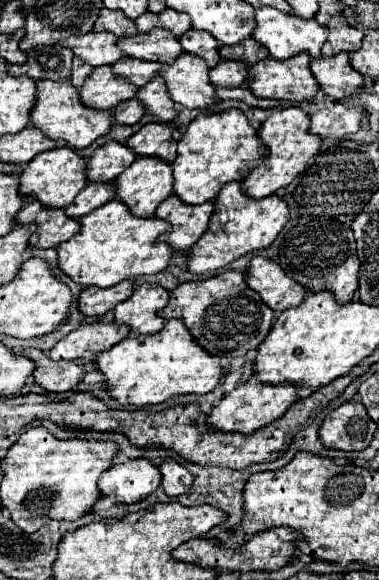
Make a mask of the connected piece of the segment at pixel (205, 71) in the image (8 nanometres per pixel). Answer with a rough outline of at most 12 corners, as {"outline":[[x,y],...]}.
{"outline":[[183,53],[163,65],[171,99],[187,109],[219,101],[209,65]]}

